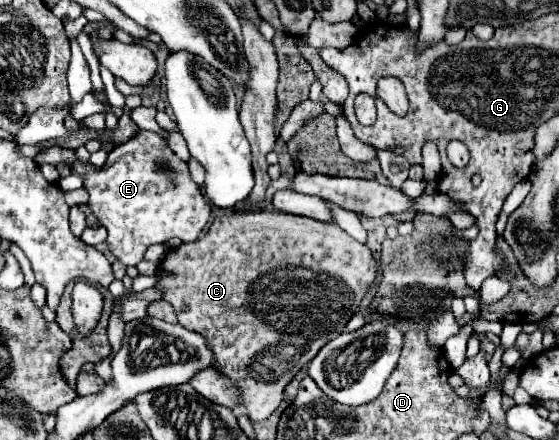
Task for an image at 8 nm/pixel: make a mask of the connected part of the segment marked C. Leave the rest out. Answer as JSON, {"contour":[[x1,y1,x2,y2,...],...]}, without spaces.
{"contour":[[236,212,232,216,218,216,200,240,190,242,190,244,180,244,178,248,172,248,160,264,160,270,156,274,160,278,160,282,158,282,156,288,162,290,164,300,172,304,180,326,184,326,190,332,200,332,202,336,208,338,210,348,214,348,214,354,218,358,216,368,222,370,222,374,234,378,236,386,242,390,242,398,246,398,244,410,248,412,250,420,260,422,260,420,270,418,272,412,280,406,280,402,284,400,284,390,290,384,290,380,296,376,296,372,306,368,306,364,314,358,314,354,320,352,322,346,326,346,330,340,334,340,334,336,344,332,344,328,348,324,346,316,356,314,362,298,366,296,372,282,376,280,376,268,378,268,378,264,376,264,370,248,356,242,354,238,350,238,336,224,322,224,322,222,304,218,304,216,294,216,294,214,284,214,284,212,256,212,256,214]]}

